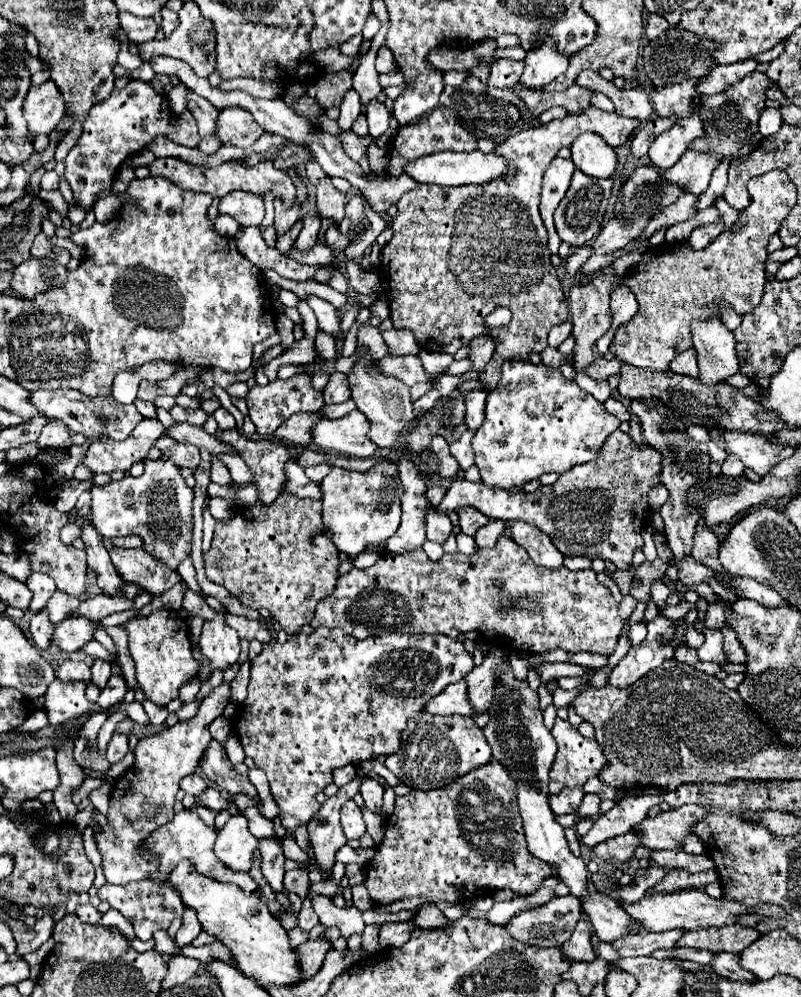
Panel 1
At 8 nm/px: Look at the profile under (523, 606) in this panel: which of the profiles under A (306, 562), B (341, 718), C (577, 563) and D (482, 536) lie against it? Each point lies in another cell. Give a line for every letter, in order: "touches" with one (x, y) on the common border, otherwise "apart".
A: touches (322, 600)
B: touches (381, 634)
C: touches (575, 570)
D: touches (495, 541)

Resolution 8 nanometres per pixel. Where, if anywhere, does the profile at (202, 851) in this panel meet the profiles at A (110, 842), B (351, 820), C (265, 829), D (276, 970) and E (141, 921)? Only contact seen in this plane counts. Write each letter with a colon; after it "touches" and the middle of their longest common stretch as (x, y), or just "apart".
A: touches (155, 829)
B: apart
C: apart
D: touches (208, 876)
E: touches (156, 884)

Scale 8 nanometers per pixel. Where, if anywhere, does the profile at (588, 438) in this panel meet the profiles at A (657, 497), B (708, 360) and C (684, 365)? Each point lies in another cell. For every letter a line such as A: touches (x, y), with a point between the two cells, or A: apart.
A: apart
B: apart
C: apart

